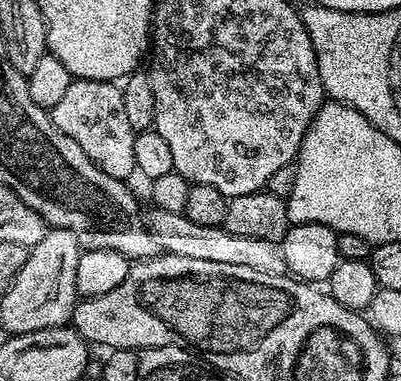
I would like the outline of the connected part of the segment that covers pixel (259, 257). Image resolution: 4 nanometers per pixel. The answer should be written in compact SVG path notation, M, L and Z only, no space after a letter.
M155 207L149 210L146 213L148 230L156 236L156 242L164 253L182 255L186 259L207 259L210 263L234 263L234 267L254 267L254 271L266 271L270 275L288 273L279 244L273 241L234 235L218 225L202 227L202 223L194 223L183 213L171 213Z

